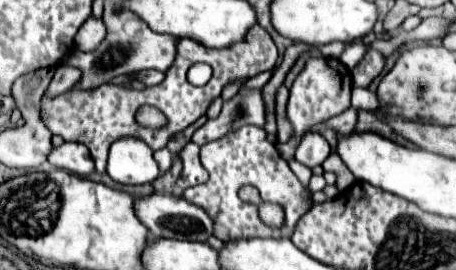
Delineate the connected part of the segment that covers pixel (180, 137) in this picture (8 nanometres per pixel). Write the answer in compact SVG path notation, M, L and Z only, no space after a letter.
M201 116L197 122L193 122L187 130L183 130L183 132L177 132L175 136L171 136L169 138L169 142L167 142L167 148L173 152L173 154L177 154L189 140L191 140L191 136L193 136L193 132L197 130L197 128L201 128L203 124L207 122L207 118L205 116Z

